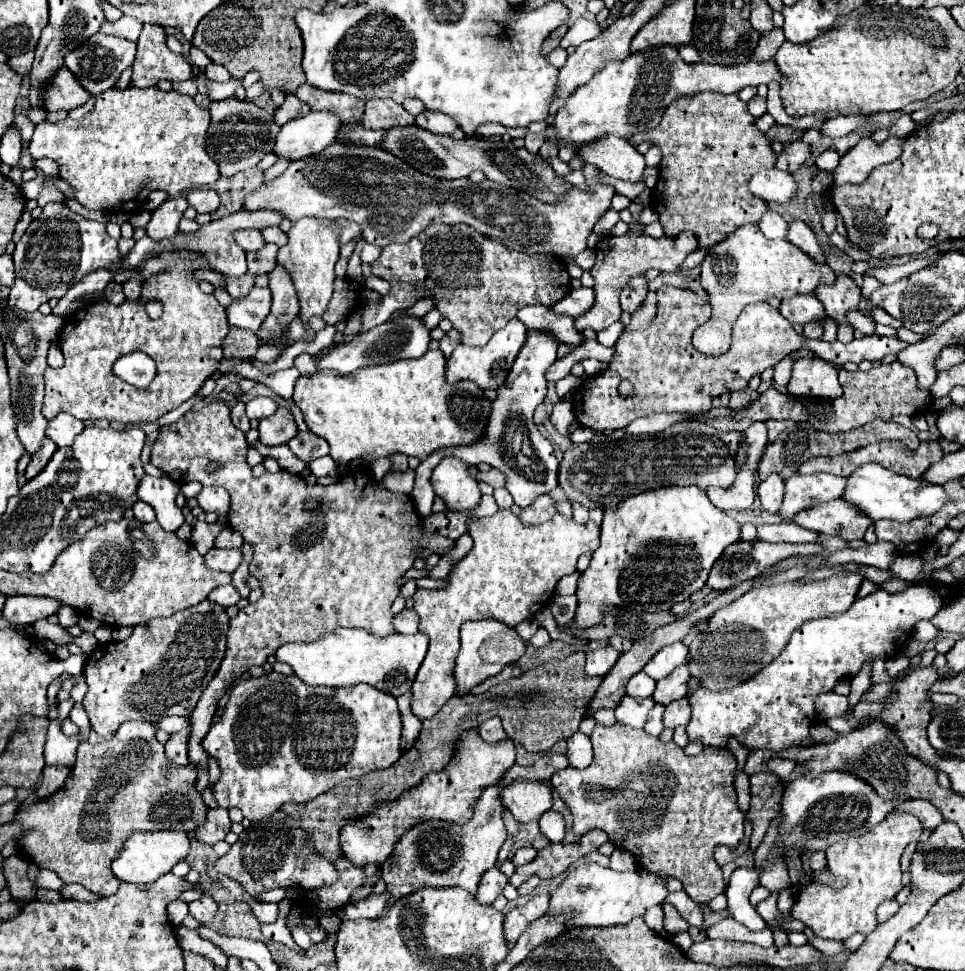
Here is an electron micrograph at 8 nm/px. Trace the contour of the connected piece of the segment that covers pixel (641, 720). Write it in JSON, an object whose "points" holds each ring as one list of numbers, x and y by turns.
{"points":[[623,696,623,700,621,700,619,706,615,708,615,718,617,718,617,722,621,722,621,724,633,726,633,728,643,728,653,706,655,706,655,702,653,702,651,698,639,700,639,698]]}

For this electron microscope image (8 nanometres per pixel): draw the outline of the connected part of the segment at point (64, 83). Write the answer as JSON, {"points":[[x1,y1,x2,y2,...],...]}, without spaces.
{"points":[[59,68,53,74,53,80,45,86,45,98,43,98,43,108,45,112,55,112,55,110,73,110,83,106,91,98,89,92,81,88,81,84,71,76,67,68]]}

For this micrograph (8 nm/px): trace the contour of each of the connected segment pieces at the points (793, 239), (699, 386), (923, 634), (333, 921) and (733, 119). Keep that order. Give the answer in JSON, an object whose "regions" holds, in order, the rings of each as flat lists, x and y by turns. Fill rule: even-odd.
{"regions":[[[795,218,793,222,789,222,789,230,787,230,787,240,795,246,799,246,803,252,807,252,809,256,813,256,817,262,825,262,825,256,815,240,813,230,799,218]],[[661,286,657,290,657,314,653,322,643,330,625,328,615,344,615,356,609,362,609,368,597,376,587,378,573,392,575,418,581,426,593,428,595,432,617,430,641,416,655,412,681,412,681,414,699,414,711,410,711,398,729,390,743,390,755,374,761,374,765,368,775,366,789,352,807,348,815,356,833,362,861,362,861,360,883,360,887,354,899,354,909,346,899,338,887,336,865,336,863,340,853,340,843,344,839,340,809,340,803,334,797,334,789,320,781,316,779,308,769,306,767,302,747,304,741,310,741,316,733,324,731,348,721,356,705,356,697,352,691,344,691,334,695,328,705,324,711,318,711,304,701,300,695,292,685,288],[621,380,631,380,635,394,631,398,621,398,617,388]],[[921,620,921,624,917,624,917,628,913,630,915,640,927,640,927,642,931,642,931,640,937,638,937,634,939,634,939,630,931,624,931,620]],[[323,914,319,918,320,927,324,928,327,933,336,933,341,924,341,920,336,914]],[[701,92,693,98,675,100,663,114,663,120,657,128,649,132,639,132,629,138,633,146,641,142,651,142,663,152,659,164,659,182,653,188,651,208,659,214,659,222,665,230,665,236,675,238,681,232,693,232,699,240,699,248,711,248,713,244,727,238,741,224,757,224,761,214,765,212,765,200,753,196,747,190,749,178,763,170,775,166,775,152,771,144,767,144,765,134,755,126,755,118,749,116,747,102,743,102,737,94,717,94,717,92]]]}

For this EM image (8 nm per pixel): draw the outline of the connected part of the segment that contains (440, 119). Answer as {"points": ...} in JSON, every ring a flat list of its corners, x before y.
{"points":[[423,110,421,114,417,114,415,124,419,128,425,128,435,134,453,134,457,128,455,120,451,120,449,116,441,114,441,112,433,112,433,110]]}

